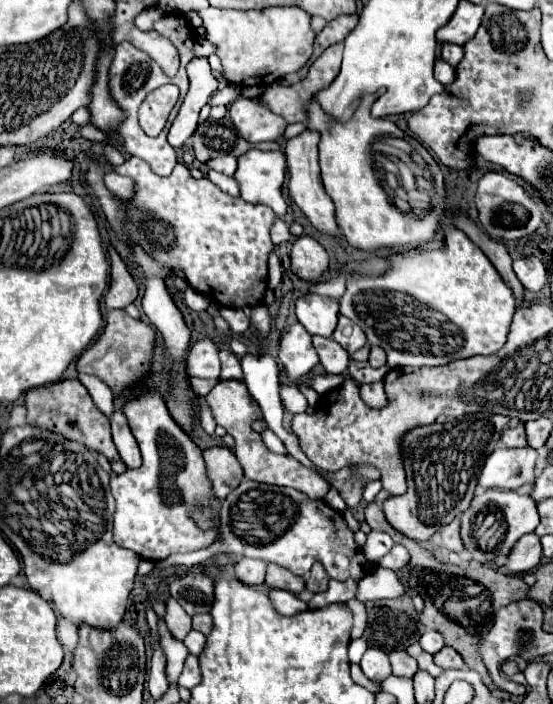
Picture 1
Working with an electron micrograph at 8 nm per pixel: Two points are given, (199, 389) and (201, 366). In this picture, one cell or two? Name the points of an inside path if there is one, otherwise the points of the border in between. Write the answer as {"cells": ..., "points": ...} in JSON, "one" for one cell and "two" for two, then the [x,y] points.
{"cells":"two","points":[[190,377],[198,377],[201,379],[209,380],[219,380]]}

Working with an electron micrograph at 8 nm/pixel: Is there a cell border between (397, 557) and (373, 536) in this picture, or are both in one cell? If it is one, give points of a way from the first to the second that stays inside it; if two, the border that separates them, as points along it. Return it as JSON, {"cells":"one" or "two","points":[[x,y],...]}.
{"cells":"two","points":[[379,565],[380,560],[396,544]]}

